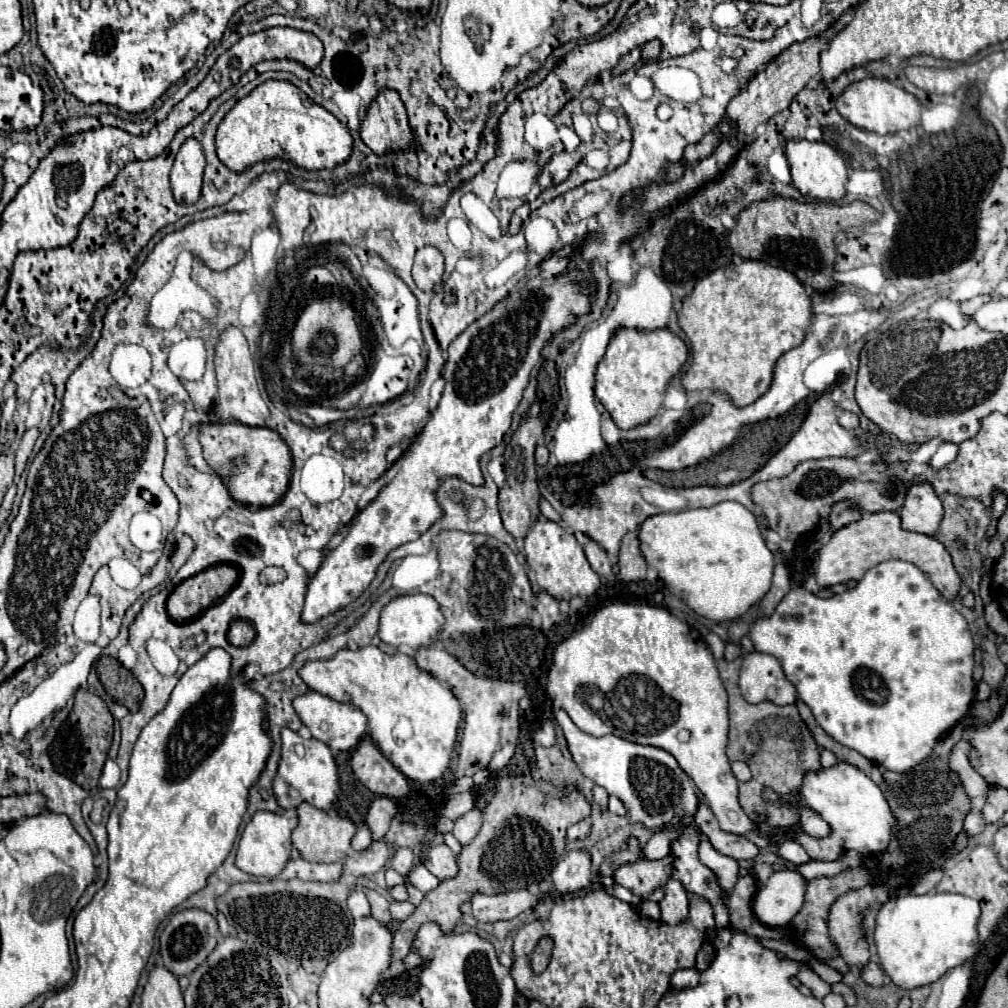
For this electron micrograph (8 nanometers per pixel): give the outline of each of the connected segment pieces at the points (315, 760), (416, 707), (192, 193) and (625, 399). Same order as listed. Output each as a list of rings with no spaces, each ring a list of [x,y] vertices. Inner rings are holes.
[[[289,727],[281,729],[281,759],[273,779],[273,795],[283,809],[297,807],[303,801],[319,809],[329,809],[337,801],[337,765],[331,749],[317,739],[303,739]]]
[[[375,645],[357,651],[339,649],[329,659],[307,661],[299,669],[299,677],[317,693],[355,703],[367,715],[369,737],[405,777],[435,781],[449,767],[461,723],[461,705],[449,687],[421,671],[409,655],[387,655]]]
[[[189,137],[175,155],[171,169],[171,189],[179,203],[195,203],[199,199],[203,167],[203,147],[195,137]]]
[[[619,327],[609,341],[609,347],[595,369],[595,397],[611,413],[613,421],[621,429],[653,419],[663,403],[665,387],[671,377],[677,375],[687,361],[687,347],[683,339],[671,333],[667,327],[641,331],[633,327]]]

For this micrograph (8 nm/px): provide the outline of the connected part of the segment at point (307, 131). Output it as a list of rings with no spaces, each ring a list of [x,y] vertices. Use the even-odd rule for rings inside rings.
[[[269,79],[261,83],[259,87],[255,87],[247,97],[239,99],[231,111],[227,111],[227,115],[217,127],[215,147],[217,147],[217,157],[231,171],[245,171],[253,163],[273,159],[273,157],[289,159],[297,163],[299,167],[305,167],[311,171],[311,169],[333,169],[335,165],[343,163],[351,155],[353,139],[349,135],[349,129],[343,127],[341,121],[333,113],[329,113],[325,107],[309,99],[297,85],[283,79],[281,81]]]

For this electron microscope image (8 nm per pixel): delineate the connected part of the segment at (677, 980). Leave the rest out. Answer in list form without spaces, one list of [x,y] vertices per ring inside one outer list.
[[[681,969],[675,971],[671,977],[671,989],[683,991],[683,989],[693,989],[699,983],[699,971],[697,969]]]

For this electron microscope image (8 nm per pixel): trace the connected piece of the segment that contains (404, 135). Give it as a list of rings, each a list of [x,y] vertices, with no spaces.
[[[381,89],[377,93],[377,97],[367,107],[359,133],[363,143],[377,155],[413,145],[413,133],[407,123],[407,113],[395,89]]]

